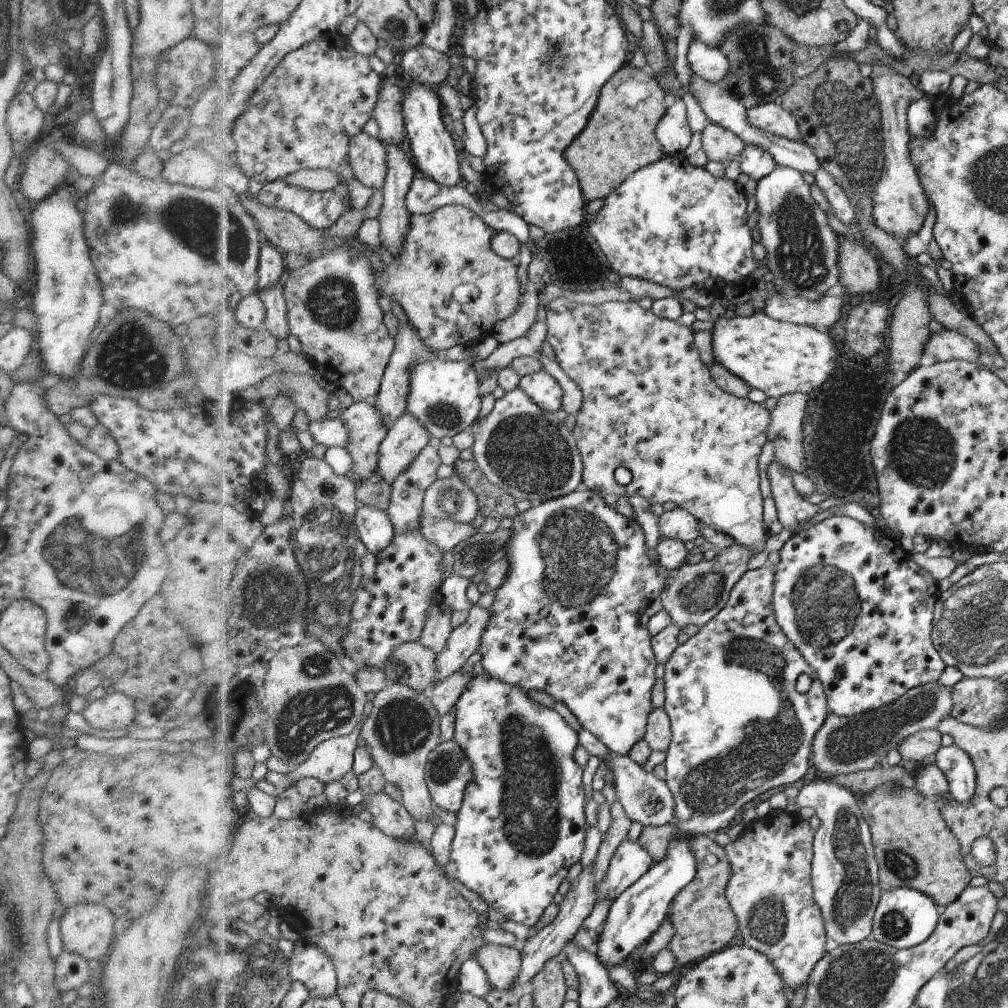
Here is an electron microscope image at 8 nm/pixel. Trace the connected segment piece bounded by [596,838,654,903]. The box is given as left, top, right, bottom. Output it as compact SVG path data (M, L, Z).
M624 839L610 860L606 878L596 882L596 900L610 900L612 903L622 892L636 884L653 865L653 856L638 841Z

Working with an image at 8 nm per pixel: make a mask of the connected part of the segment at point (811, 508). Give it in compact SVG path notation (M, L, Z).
M778 460L766 466L766 476L770 480L771 497L775 500L777 516L783 528L796 532L802 524L810 522L814 514L821 512L818 505L810 503L794 488L792 476Z

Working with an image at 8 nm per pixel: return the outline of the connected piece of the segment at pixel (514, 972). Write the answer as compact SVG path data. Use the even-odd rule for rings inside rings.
M484 942L478 951L474 952L474 958L477 958L480 966L484 968L493 988L510 990L516 984L522 966L521 951L517 946Z

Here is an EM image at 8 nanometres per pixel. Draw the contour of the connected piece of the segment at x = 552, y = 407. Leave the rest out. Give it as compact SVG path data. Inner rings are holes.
M544 369L539 372L524 375L520 378L518 387L530 397L540 408L548 412L557 412L562 406L562 388L559 382Z

